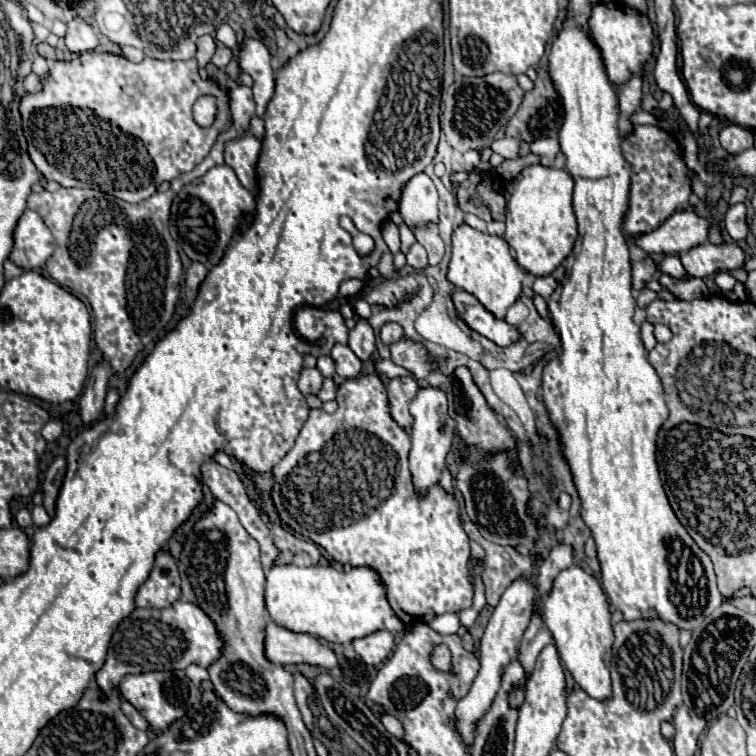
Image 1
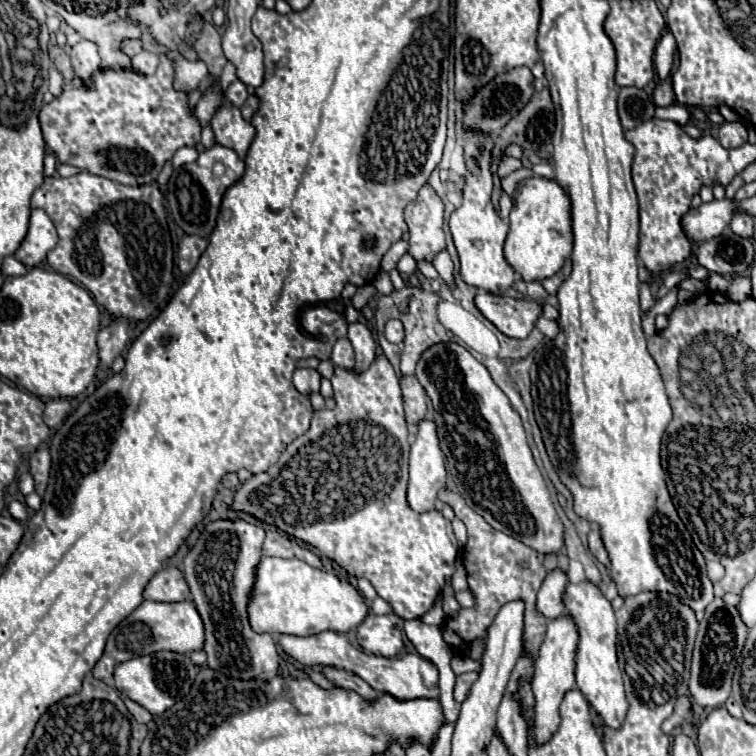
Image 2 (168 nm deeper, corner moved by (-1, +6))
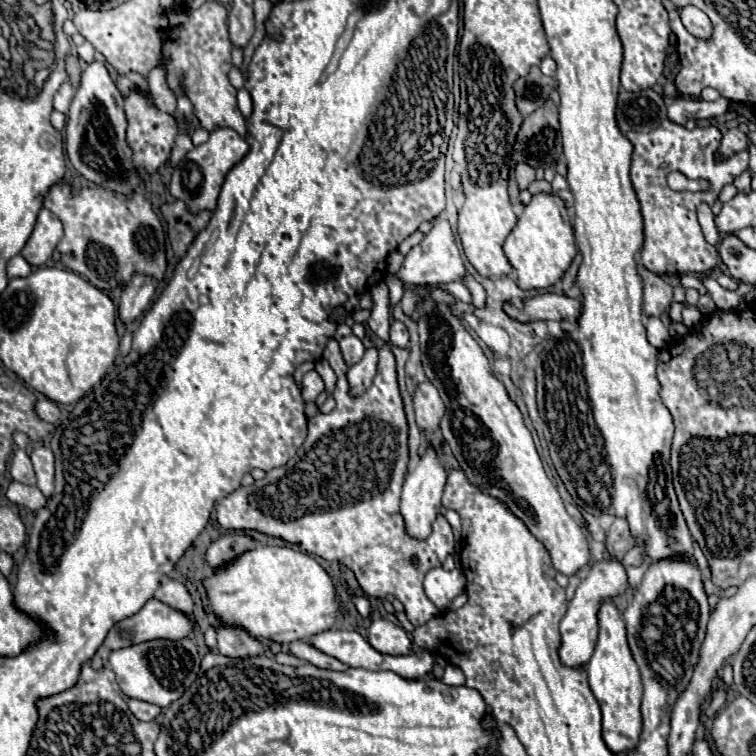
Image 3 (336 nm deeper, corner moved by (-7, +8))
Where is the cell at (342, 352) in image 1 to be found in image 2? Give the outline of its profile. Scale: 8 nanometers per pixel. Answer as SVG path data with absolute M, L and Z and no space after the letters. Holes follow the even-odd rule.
M338 339L334 349L332 349L332 363L336 367L342 367L342 369L354 369L354 351L352 351L352 345L348 339Z

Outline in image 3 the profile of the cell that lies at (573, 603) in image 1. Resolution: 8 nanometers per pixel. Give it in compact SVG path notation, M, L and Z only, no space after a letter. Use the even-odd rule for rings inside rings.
M612 601L602 603L600 613L598 613L598 625L600 625L600 637L596 641L594 655L590 657L590 661L586 665L586 671L588 671L590 689L602 709L602 739L604 739L606 747L618 755L618 753L632 751L640 739L642 679L640 679L636 661L632 659L628 641L626 641L624 619Z

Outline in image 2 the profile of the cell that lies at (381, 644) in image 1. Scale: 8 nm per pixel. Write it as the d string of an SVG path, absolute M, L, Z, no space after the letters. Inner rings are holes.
M368 615L356 631L358 645L372 655L394 657L402 649L402 619L390 615Z

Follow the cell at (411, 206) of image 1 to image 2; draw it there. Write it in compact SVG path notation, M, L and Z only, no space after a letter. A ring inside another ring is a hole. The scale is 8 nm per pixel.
M426 183L418 197L410 201L404 211L404 219L410 233L410 249L408 253L420 261L428 259L446 247L444 243L444 203L438 193Z

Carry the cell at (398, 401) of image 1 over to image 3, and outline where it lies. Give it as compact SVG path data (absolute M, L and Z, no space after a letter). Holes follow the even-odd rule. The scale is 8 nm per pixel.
M428 381L420 383L414 395L414 409L416 409L416 423L422 431L434 433L444 417L444 403L436 391L436 387Z

